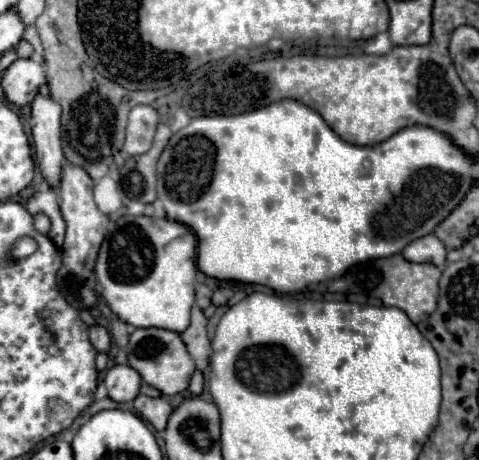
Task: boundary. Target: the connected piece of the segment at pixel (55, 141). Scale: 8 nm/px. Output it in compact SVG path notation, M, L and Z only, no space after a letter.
M39 94L31 104L31 130L35 144L35 162L51 188L61 184L65 156L61 150L61 106L51 96Z

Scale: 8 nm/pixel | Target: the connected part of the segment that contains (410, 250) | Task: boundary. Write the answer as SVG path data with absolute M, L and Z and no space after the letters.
M429 234L429 236L423 236L421 240L411 242L401 254L403 254L403 258L421 258L421 262L431 262L435 266L443 266L447 250L437 240L437 236Z

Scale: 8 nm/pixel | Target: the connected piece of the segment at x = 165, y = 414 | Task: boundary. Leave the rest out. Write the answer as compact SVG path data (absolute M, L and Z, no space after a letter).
M137 396L135 398L135 410L153 424L155 430L165 430L165 424L169 420L169 412L173 412L173 406L165 398L149 398L149 396Z

